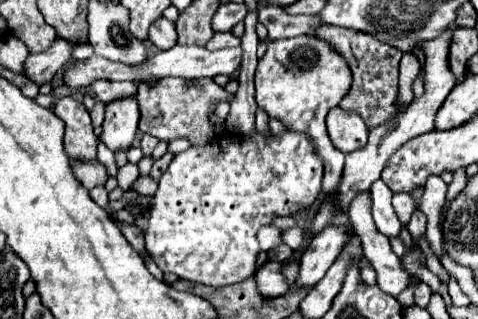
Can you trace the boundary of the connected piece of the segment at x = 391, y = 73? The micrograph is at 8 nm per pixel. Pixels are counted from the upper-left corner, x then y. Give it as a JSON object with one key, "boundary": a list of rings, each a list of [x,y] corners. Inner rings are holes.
{"boundary":[[[320,25],[320,29],[312,29],[312,33],[308,35],[316,35],[318,39],[326,41],[346,59],[352,71],[352,87],[340,101],[342,109],[360,113],[360,117],[370,129],[386,123],[398,111],[394,103],[398,97],[398,63],[402,57],[400,49],[392,49],[390,45],[376,41],[376,37],[368,33],[354,33],[354,29],[344,29],[336,25]]]}

